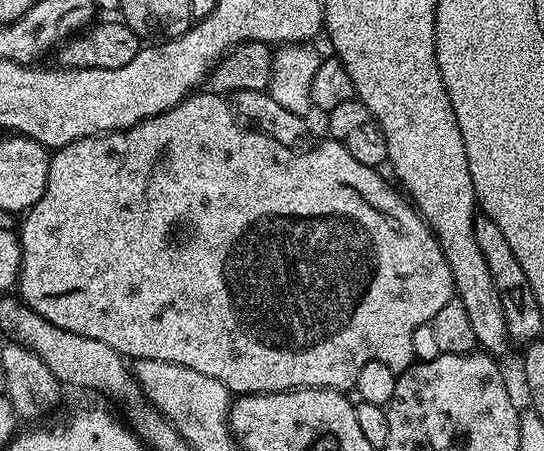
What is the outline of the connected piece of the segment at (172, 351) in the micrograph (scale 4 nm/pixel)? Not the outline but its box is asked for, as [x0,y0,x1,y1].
[18,92,454,396]

